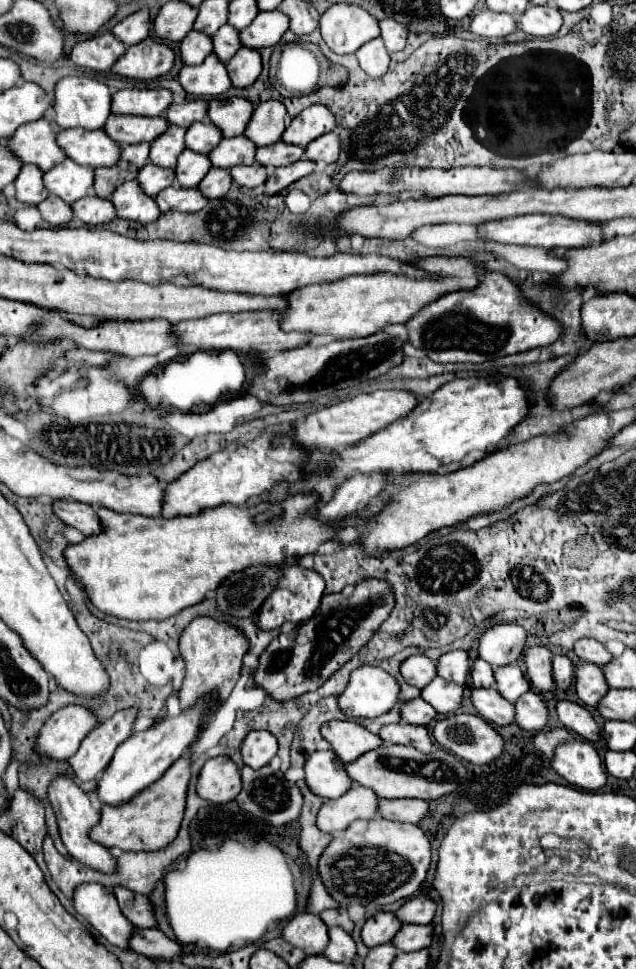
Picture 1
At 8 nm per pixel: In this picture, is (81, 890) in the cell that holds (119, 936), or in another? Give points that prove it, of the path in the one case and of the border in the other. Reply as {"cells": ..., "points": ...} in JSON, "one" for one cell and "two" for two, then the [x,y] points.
{"cells":"one","points":[[109,921]]}

